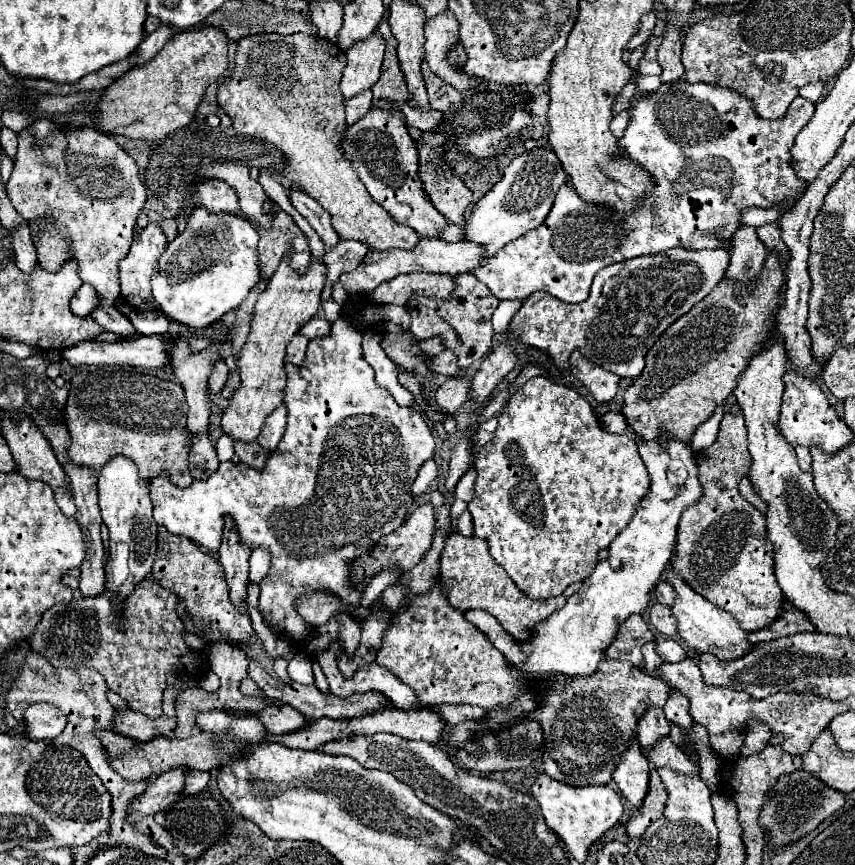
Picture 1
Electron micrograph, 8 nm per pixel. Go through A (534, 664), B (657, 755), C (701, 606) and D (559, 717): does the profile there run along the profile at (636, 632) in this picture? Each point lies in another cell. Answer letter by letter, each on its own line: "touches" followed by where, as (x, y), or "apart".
A: touches (617, 631)
B: apart
C: apart
D: touches (625, 660)

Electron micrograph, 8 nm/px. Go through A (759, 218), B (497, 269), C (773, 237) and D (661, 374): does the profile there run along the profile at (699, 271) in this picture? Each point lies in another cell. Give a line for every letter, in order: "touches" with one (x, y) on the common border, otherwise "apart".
A: apart
B: touches (618, 262)
C: apart
D: touches (673, 323)

